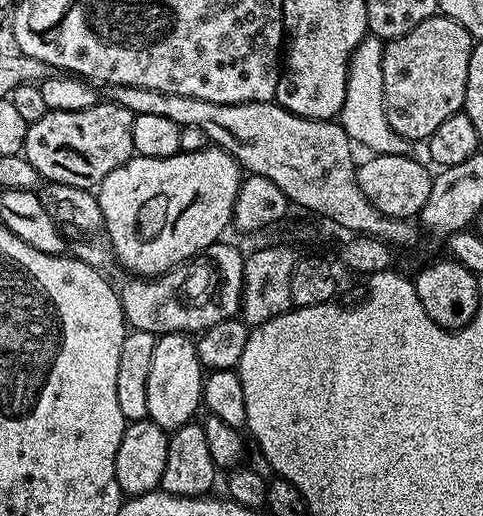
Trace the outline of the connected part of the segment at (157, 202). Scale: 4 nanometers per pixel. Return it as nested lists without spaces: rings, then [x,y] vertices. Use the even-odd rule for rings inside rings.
[[[209,145],[201,149],[201,151],[181,151],[179,155],[174,157],[166,157],[159,159],[158,157],[135,157],[126,160],[118,169],[114,169],[114,173],[110,173],[100,183],[98,188],[98,198],[100,208],[102,209],[102,217],[104,218],[103,230],[108,231],[108,239],[112,242],[112,251],[116,254],[116,259],[125,267],[125,272],[131,273],[136,277],[155,277],[165,275],[167,271],[172,270],[180,263],[186,262],[187,259],[197,258],[201,253],[207,252],[213,243],[221,242],[224,230],[229,230],[232,221],[232,210],[234,209],[234,197],[240,188],[242,178],[242,168],[234,157],[230,157],[230,153],[226,153],[221,147]]]

